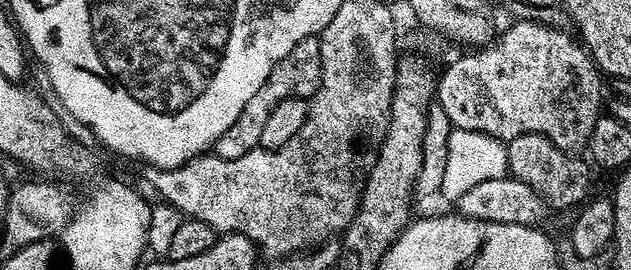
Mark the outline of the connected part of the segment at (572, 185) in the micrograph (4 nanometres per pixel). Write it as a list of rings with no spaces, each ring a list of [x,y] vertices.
[[[522,133],[518,137],[507,140],[508,170],[507,174],[514,179],[520,179],[534,193],[544,199],[549,208],[572,207],[576,209],[589,198],[588,167],[575,154],[558,149],[554,141],[538,133]]]

